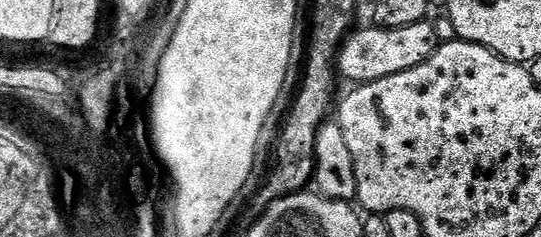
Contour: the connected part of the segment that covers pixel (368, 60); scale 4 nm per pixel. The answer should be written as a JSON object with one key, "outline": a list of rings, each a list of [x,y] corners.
{"outline":[[[429,19],[416,22],[403,28],[380,28],[369,26],[351,31],[343,45],[336,53],[336,68],[351,85],[370,84],[373,80],[388,78],[392,74],[400,74],[404,70],[412,70],[420,66],[420,62],[428,62],[439,46],[439,38]]]}

